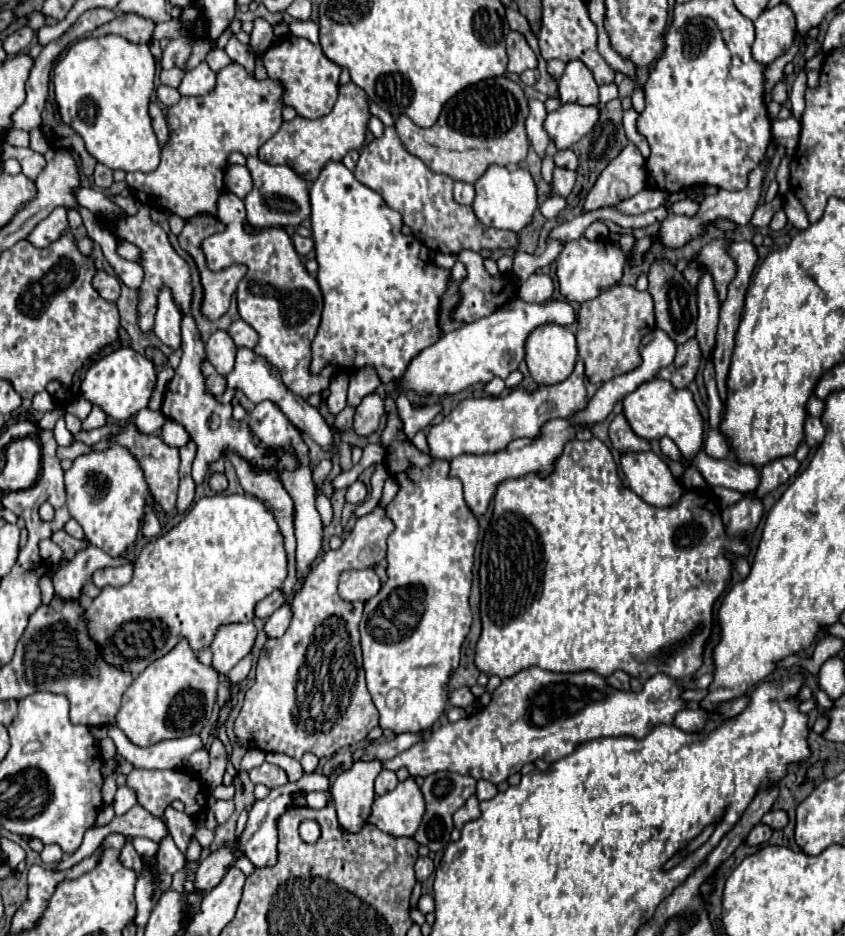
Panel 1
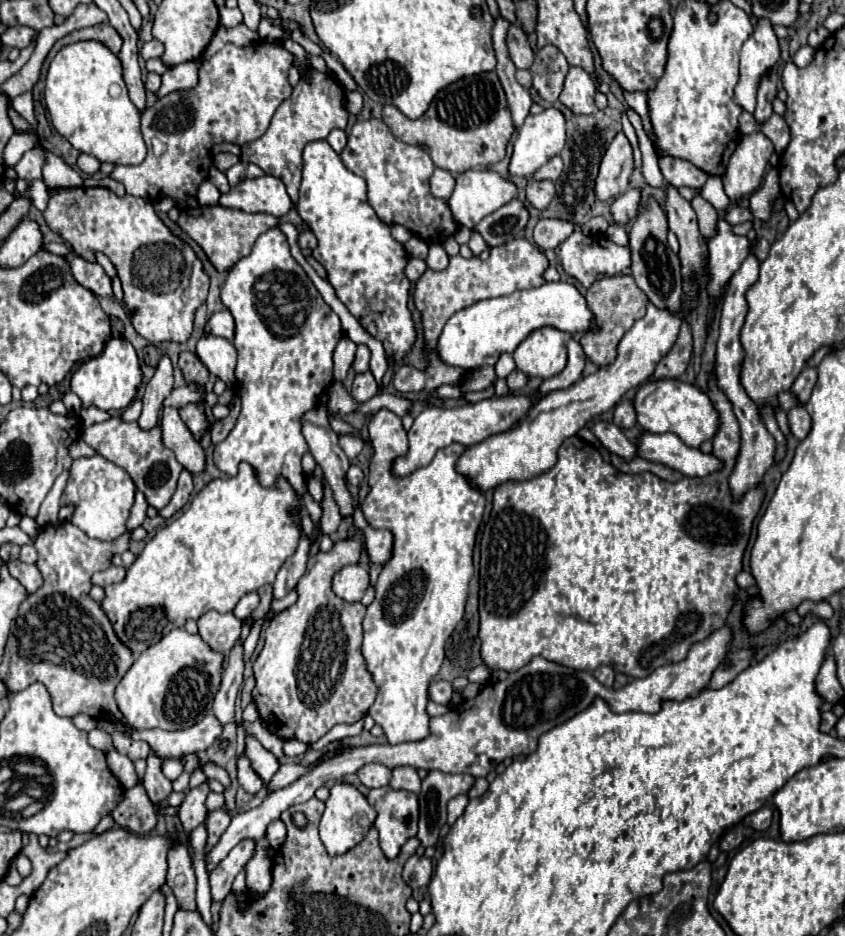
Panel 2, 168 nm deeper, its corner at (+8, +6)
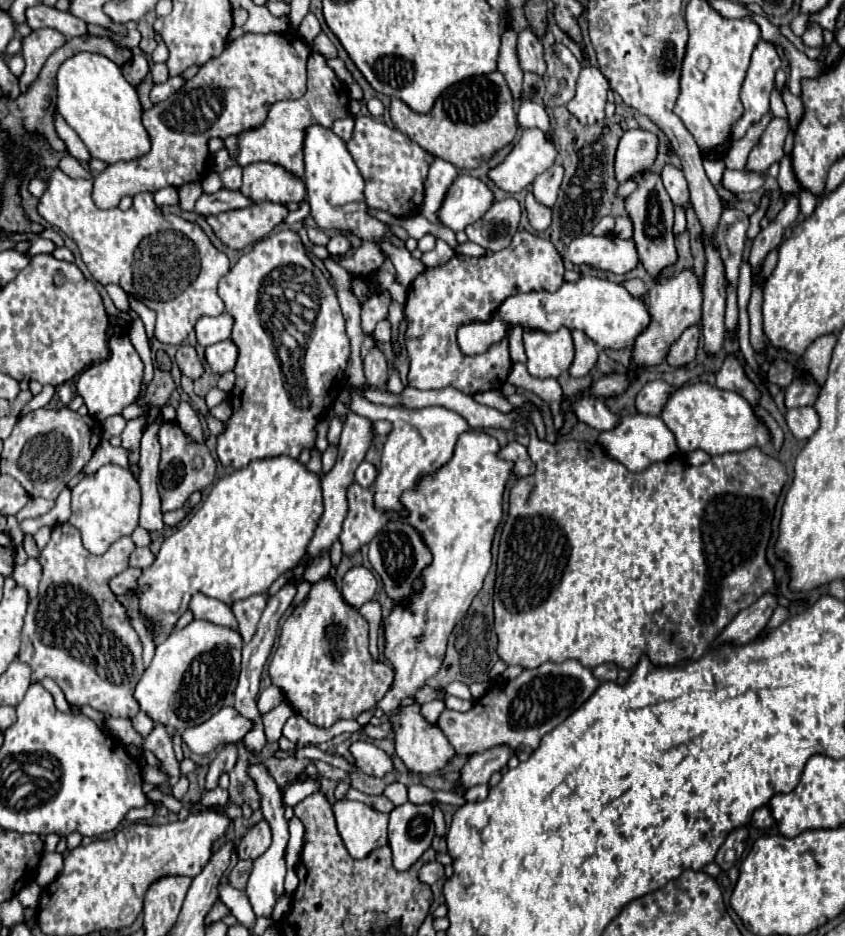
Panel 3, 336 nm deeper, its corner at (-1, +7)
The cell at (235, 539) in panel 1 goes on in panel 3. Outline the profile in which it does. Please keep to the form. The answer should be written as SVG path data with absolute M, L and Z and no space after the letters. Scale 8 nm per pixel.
M287 455L251 461L249 467L225 475L215 483L199 511L163 541L155 563L143 571L139 583L149 589L139 595L139 613L153 621L153 631L163 639L171 633L175 621L187 611L189 599L195 593L205 593L207 597L219 599L227 605L255 593L265 595L279 575L293 569L301 561L321 513L321 475L311 473L301 461Z

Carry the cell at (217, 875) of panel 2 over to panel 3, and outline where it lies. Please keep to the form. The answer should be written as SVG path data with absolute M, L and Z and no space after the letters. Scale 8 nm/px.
M261 819L257 825L253 825L239 843L239 857L241 859L257 859L261 857L271 845L271 827Z

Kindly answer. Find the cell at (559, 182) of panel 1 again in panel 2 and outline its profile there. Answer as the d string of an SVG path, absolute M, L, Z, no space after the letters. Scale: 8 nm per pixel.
M528 178L528 186L526 186L526 198L532 206L536 208L546 208L550 204L550 200L554 198L556 188L552 184L552 180L536 180L536 178Z

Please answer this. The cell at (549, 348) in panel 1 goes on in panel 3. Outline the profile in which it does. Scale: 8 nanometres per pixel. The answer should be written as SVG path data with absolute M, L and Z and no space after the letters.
M567 327L555 333L525 331L523 333L527 369L533 377L559 377L571 367L573 339Z

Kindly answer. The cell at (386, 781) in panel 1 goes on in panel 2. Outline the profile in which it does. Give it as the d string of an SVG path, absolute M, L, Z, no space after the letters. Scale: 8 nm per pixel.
M366 764L358 770L358 778L368 788L380 788L390 782L392 772L384 764Z

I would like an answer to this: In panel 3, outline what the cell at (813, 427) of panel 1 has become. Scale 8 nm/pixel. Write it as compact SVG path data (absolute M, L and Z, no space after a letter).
M813 407L787 409L785 421L797 439L809 439L819 427L819 415Z

